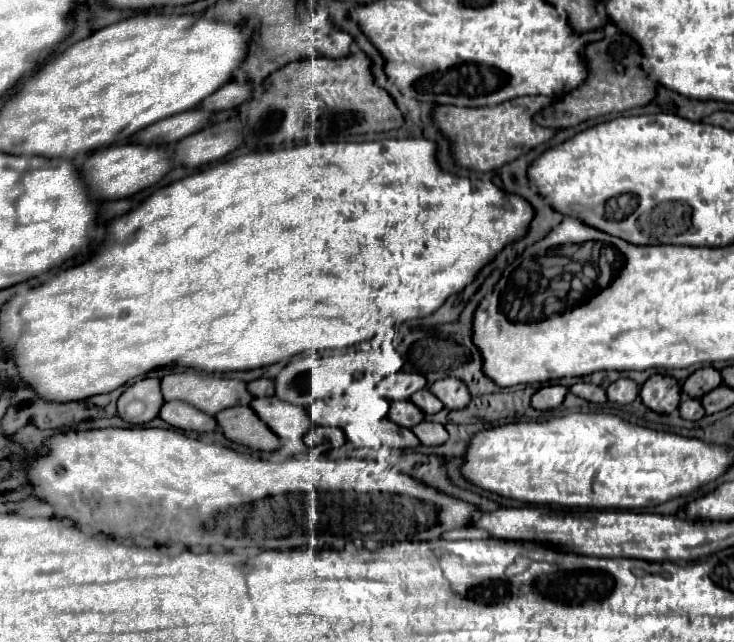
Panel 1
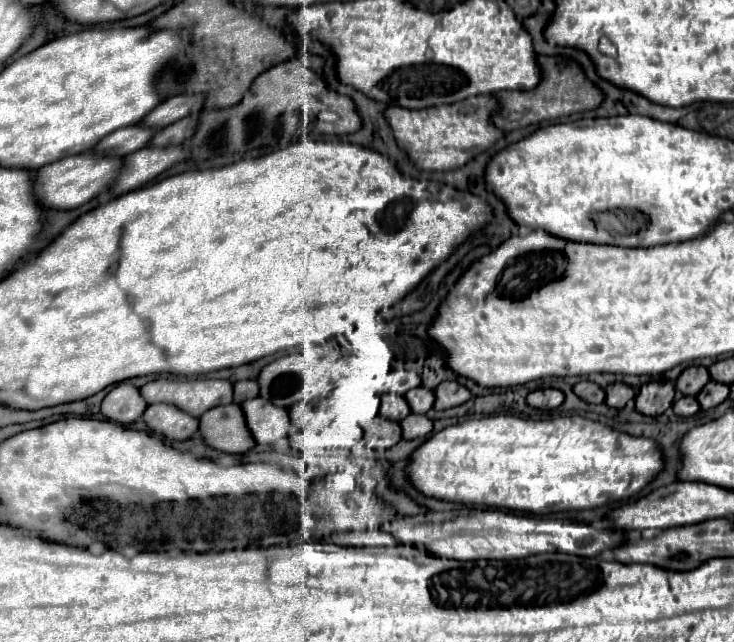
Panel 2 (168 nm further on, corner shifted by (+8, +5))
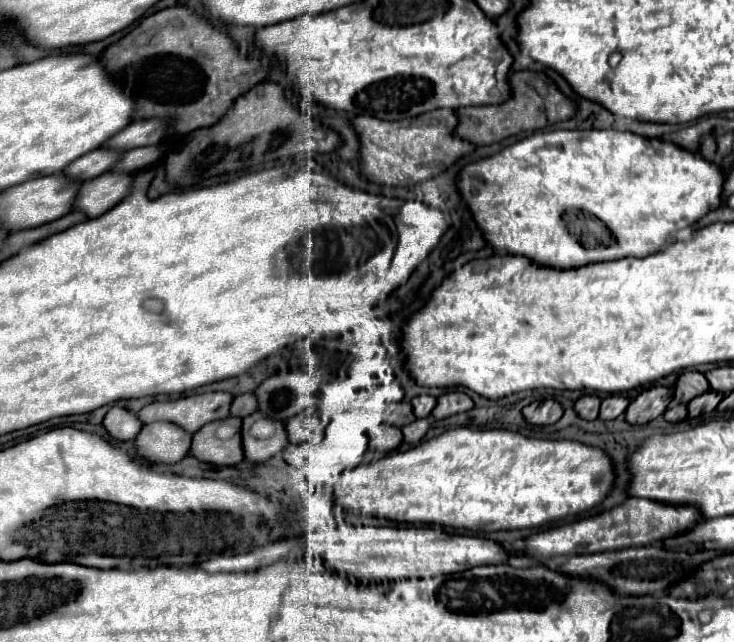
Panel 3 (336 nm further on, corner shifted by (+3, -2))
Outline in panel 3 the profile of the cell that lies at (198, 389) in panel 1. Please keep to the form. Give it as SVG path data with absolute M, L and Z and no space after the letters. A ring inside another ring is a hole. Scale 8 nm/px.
M207 392L175 400L151 402L139 410L139 420L143 424L151 422L173 422L187 432L197 432L201 426L223 420L229 416L229 406L233 396L227 392Z

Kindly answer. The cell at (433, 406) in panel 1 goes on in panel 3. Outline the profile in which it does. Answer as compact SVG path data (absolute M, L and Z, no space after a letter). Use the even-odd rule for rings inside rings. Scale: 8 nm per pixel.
M421 394L421 396L415 396L415 398L411 400L415 416L417 416L417 418L427 418L427 416L431 414L431 410L435 408L435 402L437 402L437 400L435 400L433 396L429 396L429 394Z

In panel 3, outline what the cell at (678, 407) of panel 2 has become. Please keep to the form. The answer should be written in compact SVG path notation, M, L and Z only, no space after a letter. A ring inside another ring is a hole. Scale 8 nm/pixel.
M679 404L675 407L667 409L664 413L664 419L670 423L677 423L687 419L688 412L686 404Z

